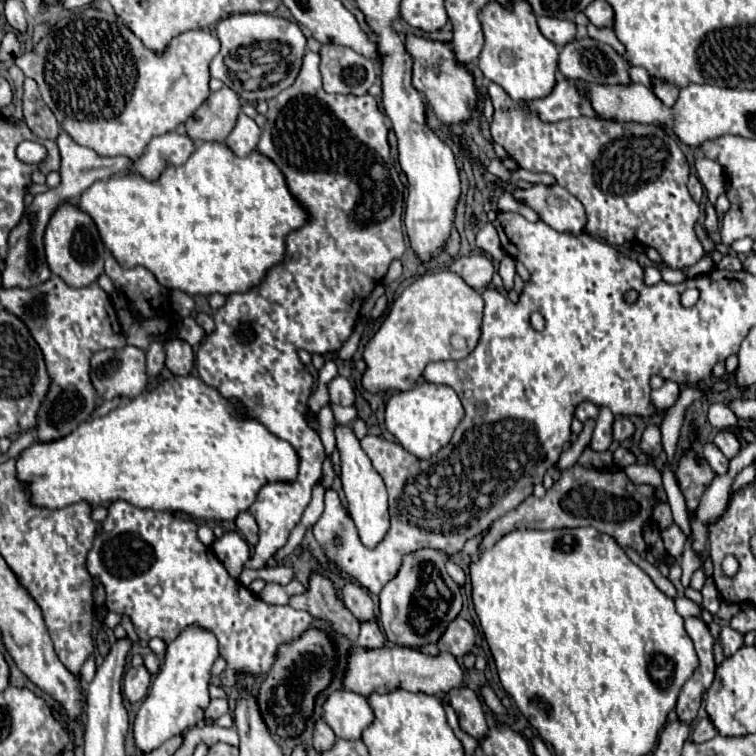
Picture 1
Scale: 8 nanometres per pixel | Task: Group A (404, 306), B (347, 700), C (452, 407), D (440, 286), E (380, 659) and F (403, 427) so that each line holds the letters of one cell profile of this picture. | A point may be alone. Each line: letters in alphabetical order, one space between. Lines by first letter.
A D
B
C F
E

